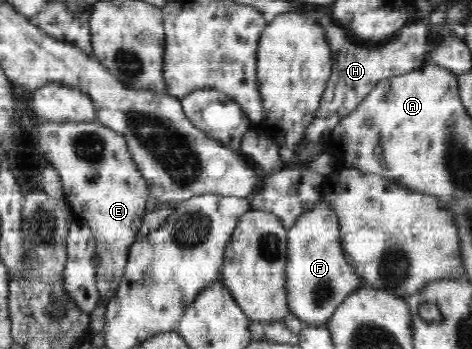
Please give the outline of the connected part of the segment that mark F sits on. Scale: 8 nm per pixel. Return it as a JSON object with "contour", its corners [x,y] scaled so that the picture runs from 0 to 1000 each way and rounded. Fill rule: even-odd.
{"contour":[[[695,576],[665,585],[657,605],[642,607],[623,645],[608,659],[610,891],[644,931],[689,928],[727,860],[758,828],[767,799],[754,768],[739,754],[722,668],[720,622],[714,622]]]}

